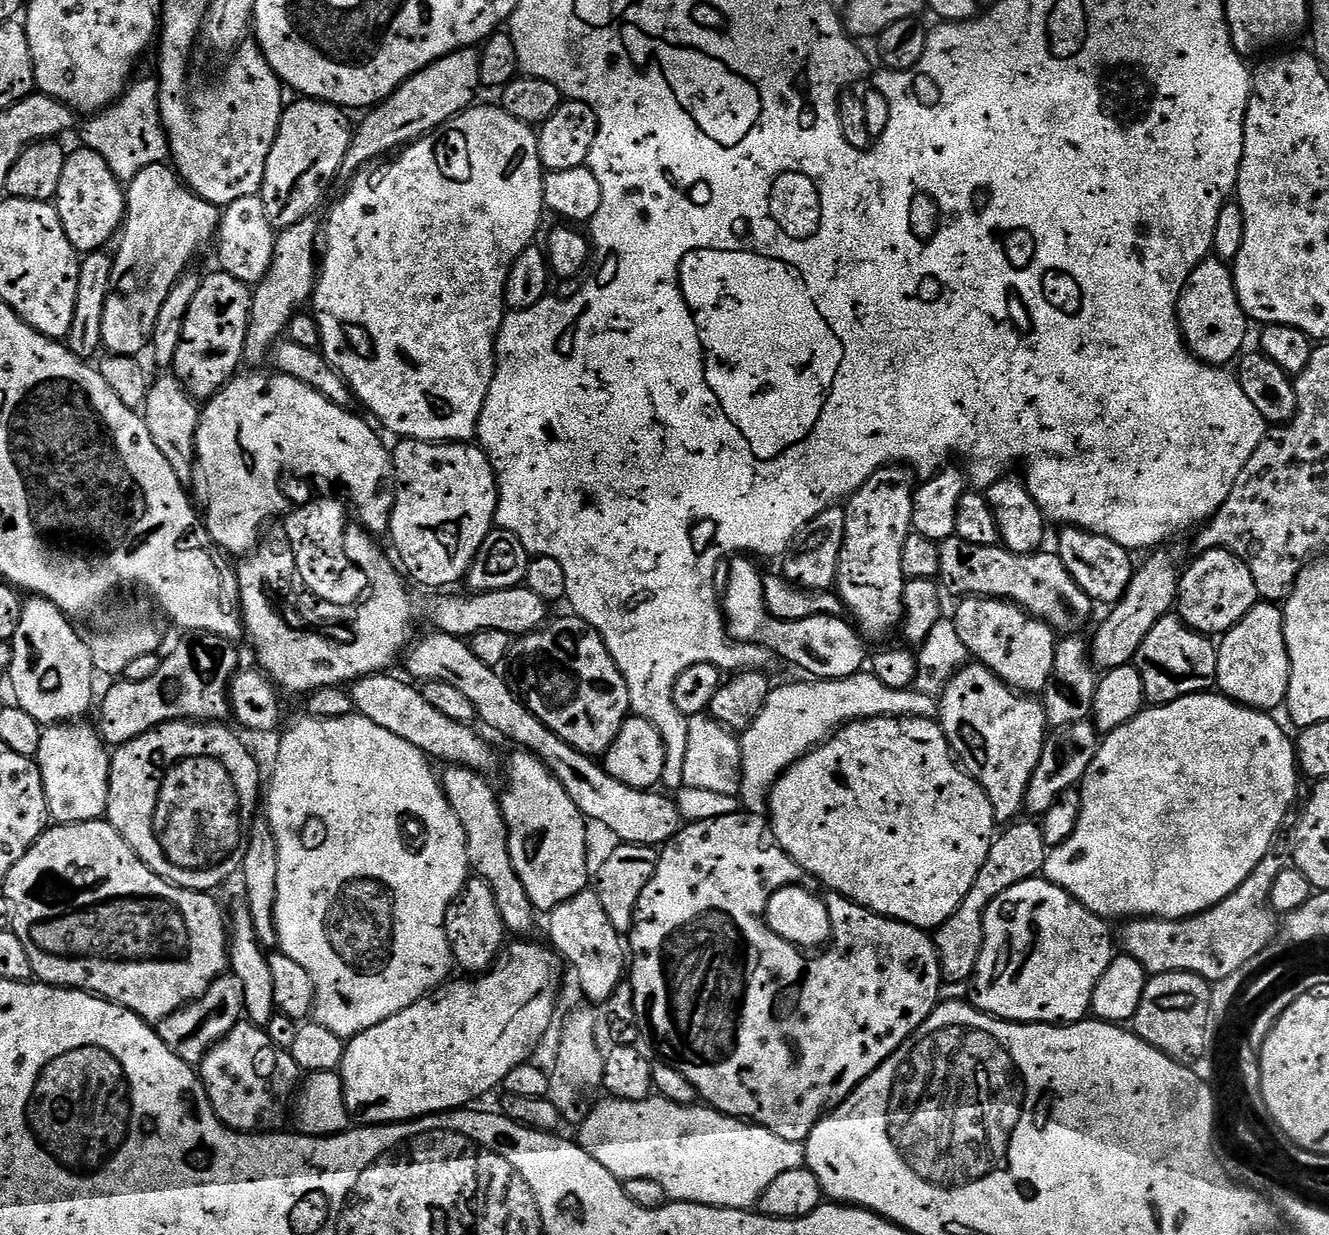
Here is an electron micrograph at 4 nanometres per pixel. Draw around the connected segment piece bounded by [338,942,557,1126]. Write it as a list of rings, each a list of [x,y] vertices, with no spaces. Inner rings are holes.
[[[512,942],[507,945],[502,959],[491,970],[477,975],[475,978],[464,978],[468,980],[456,980],[445,983],[436,989],[435,992],[428,993],[414,1006],[406,1006],[394,1018],[386,1018],[386,1022],[378,1022],[378,1026],[370,1026],[362,1034],[351,1037],[347,1041],[344,1050],[344,1061],[339,1066],[340,1080],[344,1083],[344,1097],[348,1107],[348,1115],[353,1121],[364,1126],[374,1124],[395,1124],[397,1122],[411,1122],[421,1116],[430,1116],[441,1112],[450,1112],[463,1109],[471,1100],[476,1100],[479,1096],[484,1096],[487,1092],[499,1089],[504,1083],[506,1074],[514,1070],[514,1066],[522,1066],[533,1059],[536,1047],[544,1040],[544,1035],[552,1028],[552,1015],[556,1012],[556,960],[551,947],[543,948],[540,944],[528,944],[532,942]]]

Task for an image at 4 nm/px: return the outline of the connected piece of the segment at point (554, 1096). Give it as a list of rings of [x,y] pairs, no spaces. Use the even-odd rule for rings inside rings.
[[[584,1006],[588,1008],[576,1008],[564,1020],[564,1025],[560,1028],[560,1045],[556,1048],[556,1061],[550,1067],[550,1090],[547,1099],[558,1106],[558,1114],[562,1114],[564,1124],[570,1126],[579,1126],[586,1122],[588,1115],[596,1109],[596,1105],[602,1096],[604,1087],[604,1057],[605,1053],[600,1052],[600,1044],[596,1041],[596,1024],[598,1028],[598,1012],[595,1007]]]

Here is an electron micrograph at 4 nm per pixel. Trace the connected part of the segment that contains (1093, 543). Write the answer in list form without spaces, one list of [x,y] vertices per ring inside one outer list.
[[[1064,526],[1059,529],[1060,537],[1054,545],[1060,560],[1066,566],[1070,578],[1082,586],[1082,590],[1092,600],[1093,605],[1108,604],[1114,606],[1126,594],[1132,581],[1134,563],[1133,553],[1129,549],[1118,546],[1118,542],[1110,542],[1102,534],[1087,532],[1084,528]]]

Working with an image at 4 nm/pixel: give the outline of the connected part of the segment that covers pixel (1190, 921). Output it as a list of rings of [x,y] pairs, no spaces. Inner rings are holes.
[[[1279,851],[1268,852],[1258,866],[1254,866],[1252,873],[1223,900],[1221,904],[1215,904],[1207,908],[1205,912],[1199,912],[1196,916],[1188,916],[1184,920],[1158,920],[1155,918],[1132,918],[1123,925],[1118,932],[1118,944],[1122,947],[1123,955],[1134,958],[1144,967],[1149,977],[1161,976],[1167,972],[1189,972],[1209,982],[1217,982],[1233,974],[1240,966],[1250,961],[1250,958],[1258,954],[1268,944],[1273,943],[1278,932],[1278,913],[1272,908],[1272,891],[1274,882],[1282,870],[1286,867],[1286,860],[1278,854]]]

